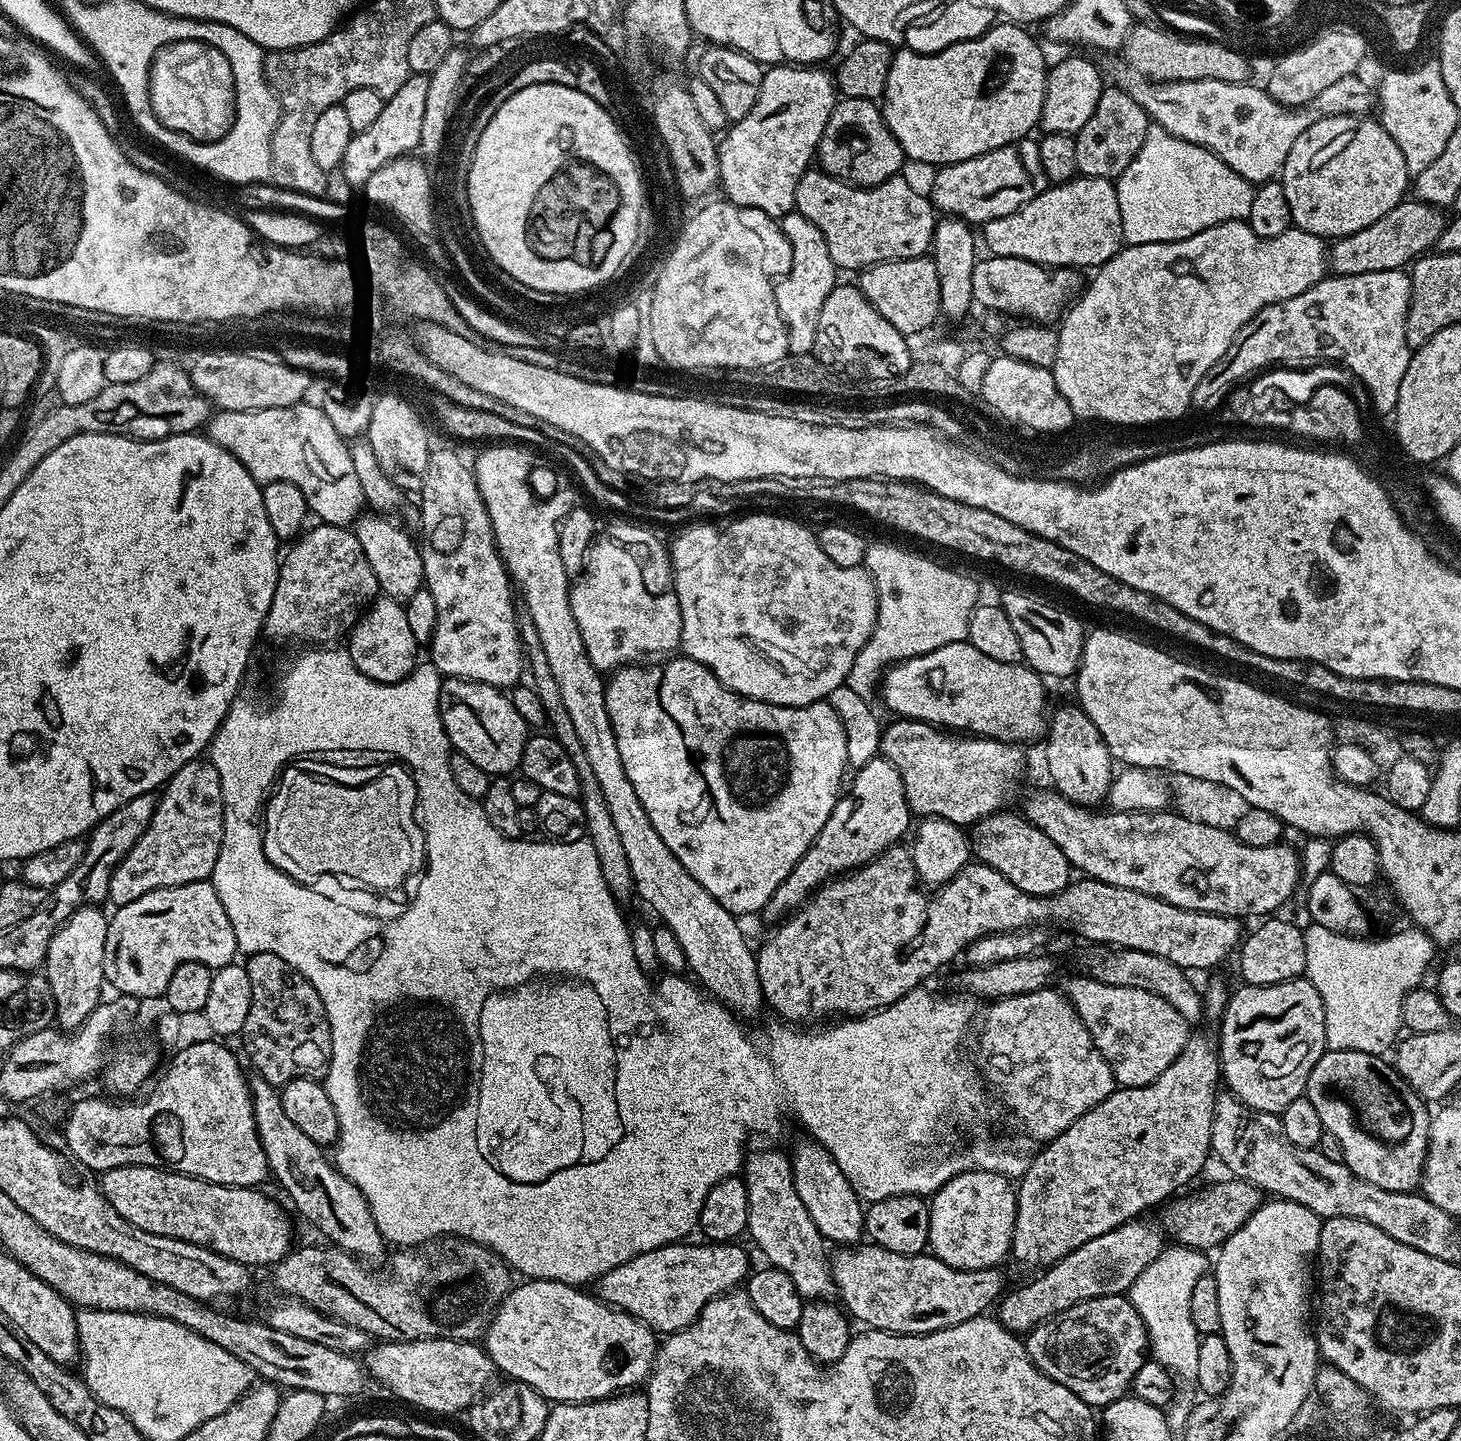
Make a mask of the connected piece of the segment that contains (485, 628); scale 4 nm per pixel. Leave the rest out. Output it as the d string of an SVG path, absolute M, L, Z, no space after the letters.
M436 448L430 454L428 465L426 466L426 478L424 485L420 487L418 493L418 507L420 509L419 531L424 531L424 541L419 541L420 557L422 558L422 566L424 567L424 582L430 590L430 594L434 594L434 610L436 611L436 625L432 631L432 643L430 645L430 662L436 667L441 677L462 678L463 680L473 680L474 682L482 682L489 684L501 690L511 689L513 686L521 683L523 673L526 668L526 657L522 651L520 642L520 632L516 629L517 605L512 605L512 596L514 600L514 588L510 583L508 569L504 567L504 561L500 558L500 552L496 548L496 539L492 533L492 523L488 517L486 506L482 502L482 494L476 485L476 473L468 464L455 452L452 448Z

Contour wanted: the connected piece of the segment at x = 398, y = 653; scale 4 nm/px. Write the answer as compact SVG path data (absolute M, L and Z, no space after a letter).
M386 595L373 600L347 637L346 651L350 654L354 666L358 666L358 670L362 670L366 678L374 678L374 682L389 684L410 675L418 663L418 645L410 626L406 623L403 603Z

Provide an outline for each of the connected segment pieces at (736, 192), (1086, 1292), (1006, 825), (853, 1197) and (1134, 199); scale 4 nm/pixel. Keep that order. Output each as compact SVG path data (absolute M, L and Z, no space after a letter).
M781 64L765 71L758 98L754 106L750 106L750 114L735 121L723 133L724 140L722 136L718 144L719 187L724 188L723 195L730 203L762 210L762 214L773 218L786 216L795 209L798 182L813 163L822 130L826 130L826 122L838 99L833 73L824 70L820 66Z
M1148 1218L1127 1220L1122 1226L1098 1238L1090 1238L1090 1242L1078 1246L1056 1263L1047 1265L1037 1280L1032 1280L1013 1292L1011 1289L998 1304L1000 1323L1011 1332L1027 1334L1042 1321L1052 1319L1059 1312L1069 1312L1088 1300L1127 1293L1138 1274L1142 1274L1150 1262L1157 1260L1166 1247L1166 1236L1161 1225L1159 1228L1144 1219Z
M1001 810L971 825L971 855L979 863L998 870L1002 878L1014 882L1014 886L1018 886L1018 890L1026 890L1026 894L1058 895L1068 887L1074 876L1066 854L1062 854L1062 850L1058 850L1058 846L1054 846L1054 842L1050 842L1050 838L1046 838L1046 834L1025 820L1023 815L1016 813L1015 816L1008 811Z
M805 1139L805 1144L797 1146L790 1152L792 1177L798 1190L798 1198L802 1198L802 1206L806 1206L806 1214L814 1218L814 1226L824 1235L825 1241L836 1246L855 1246L861 1243L864 1236L864 1210L859 1194L852 1183L842 1174L838 1162L828 1151L815 1140Z
M1149 123L1148 133L1130 166L1115 181L1118 194L1118 210L1122 210L1122 234L1124 244L1153 244L1185 240L1210 226L1218 226L1227 220L1247 221L1254 186L1242 178L1222 158L1197 144L1186 142L1167 132L1162 126Z

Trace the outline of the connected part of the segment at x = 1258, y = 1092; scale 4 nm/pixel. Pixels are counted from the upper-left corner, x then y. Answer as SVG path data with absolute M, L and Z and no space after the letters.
M1306 978L1287 980L1270 986L1244 984L1228 998L1228 1006L1218 1021L1218 1051L1223 1083L1227 1091L1238 1097L1257 1114L1279 1114L1294 1098L1305 1095L1310 1070L1326 1050L1324 1003Z

